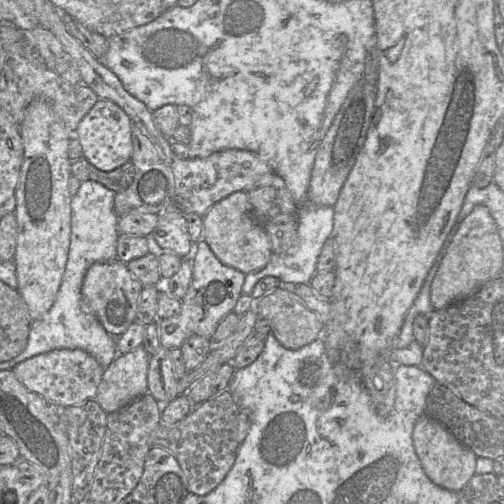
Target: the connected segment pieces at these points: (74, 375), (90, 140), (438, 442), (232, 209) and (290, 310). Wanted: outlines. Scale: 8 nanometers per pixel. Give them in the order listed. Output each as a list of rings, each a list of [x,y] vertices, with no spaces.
[[[60,349],[29,358],[12,371],[27,390],[65,408],[95,399],[105,368],[84,350]]]
[[[98,99],[96,104],[79,122],[74,134],[80,141],[83,157],[101,171],[112,171],[131,159],[132,120],[111,100]]]
[[[426,413],[415,422],[412,430],[412,444],[422,470],[436,485],[459,492],[476,474],[477,456],[471,449],[458,441],[439,421]]]
[[[246,191],[228,195],[207,211],[203,216],[203,240],[223,264],[244,274],[262,270],[271,257],[269,236],[253,216]]]
[[[280,285],[256,299],[252,298],[253,310],[259,318],[269,321],[271,333],[287,349],[299,349],[322,338],[323,325],[318,316],[311,311],[295,293]]]

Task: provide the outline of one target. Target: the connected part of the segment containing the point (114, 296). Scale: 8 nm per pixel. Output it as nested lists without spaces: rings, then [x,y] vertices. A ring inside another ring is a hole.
[[[119,259],[93,263],[87,270],[81,289],[82,299],[107,333],[119,337],[135,321],[141,283],[132,275],[127,263]]]

